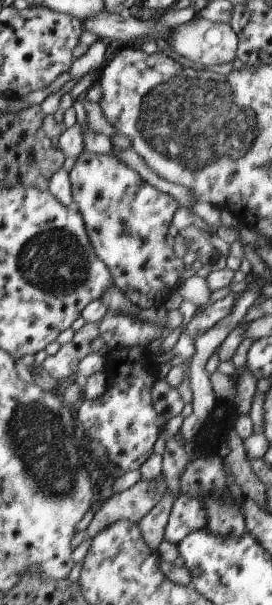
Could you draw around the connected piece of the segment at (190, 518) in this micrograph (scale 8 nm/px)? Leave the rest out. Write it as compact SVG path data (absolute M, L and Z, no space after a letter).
M180 494L173 501L163 530L163 541L177 545L188 533L204 528L205 512L201 502Z

